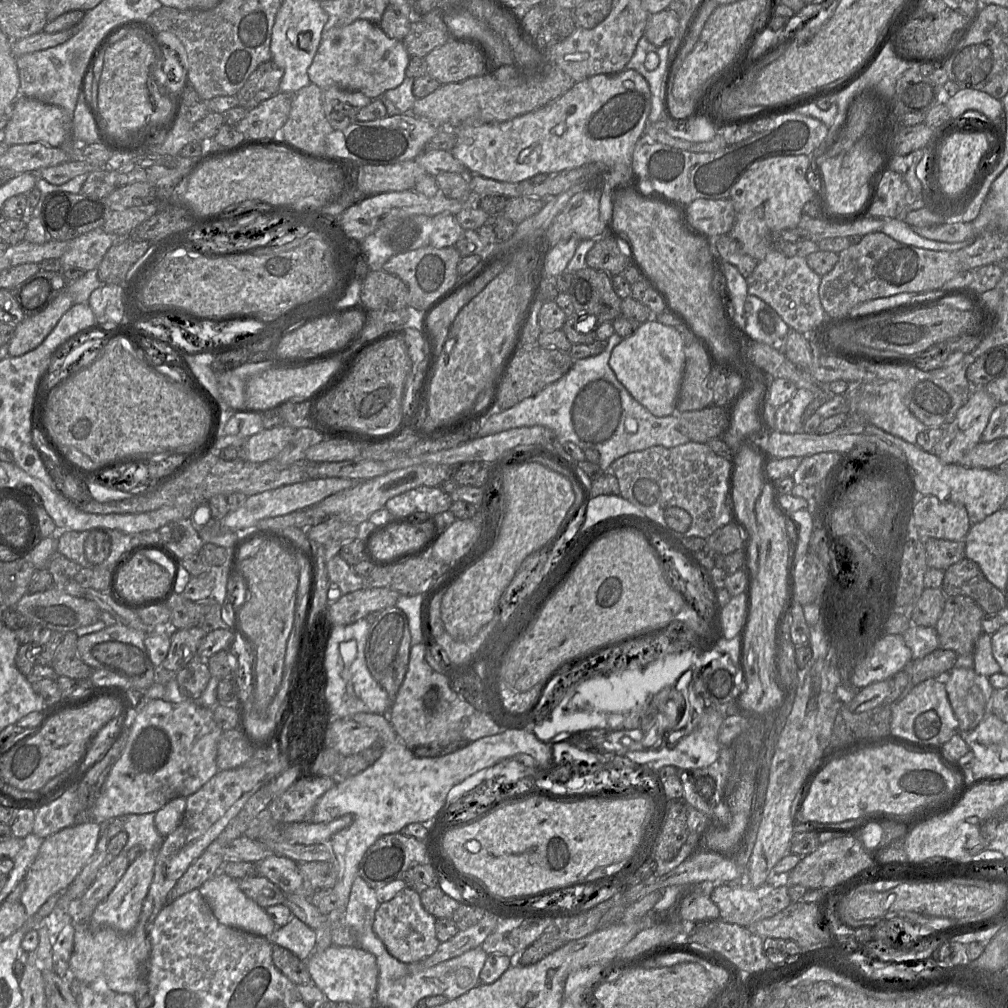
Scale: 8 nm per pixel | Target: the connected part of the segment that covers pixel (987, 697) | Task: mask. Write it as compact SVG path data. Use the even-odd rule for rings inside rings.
M953 667L941 681L958 719L959 731L973 730L990 711L994 688L988 676L976 673L973 668Z

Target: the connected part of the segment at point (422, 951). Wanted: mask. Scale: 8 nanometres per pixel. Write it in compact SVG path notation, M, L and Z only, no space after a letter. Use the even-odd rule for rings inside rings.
M406 887L391 900L379 904L373 931L387 951L402 963L418 962L432 955L440 942L436 936L436 918L422 906L419 892Z

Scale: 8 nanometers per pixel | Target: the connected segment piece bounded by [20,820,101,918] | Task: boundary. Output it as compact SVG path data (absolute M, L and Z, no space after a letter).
M94 820L74 824L44 839L35 861L23 879L25 888L20 902L28 918L33 917L53 895L64 892L93 856L100 837L101 824Z

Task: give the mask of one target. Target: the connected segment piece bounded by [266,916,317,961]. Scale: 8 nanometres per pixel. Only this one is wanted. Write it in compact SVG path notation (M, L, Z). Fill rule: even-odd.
M292 917L288 924L277 927L267 940L294 953L300 960L306 961L313 953L317 933L301 920Z

